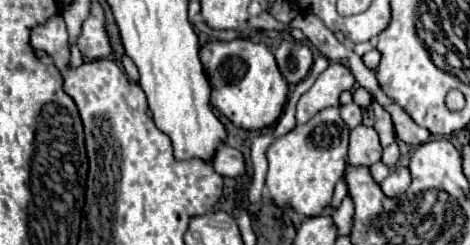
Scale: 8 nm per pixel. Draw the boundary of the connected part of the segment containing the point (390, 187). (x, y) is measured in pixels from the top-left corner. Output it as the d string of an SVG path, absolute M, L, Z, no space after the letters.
M394 166L388 178L382 182L382 190L386 196L400 196L410 186L410 170L408 166Z

